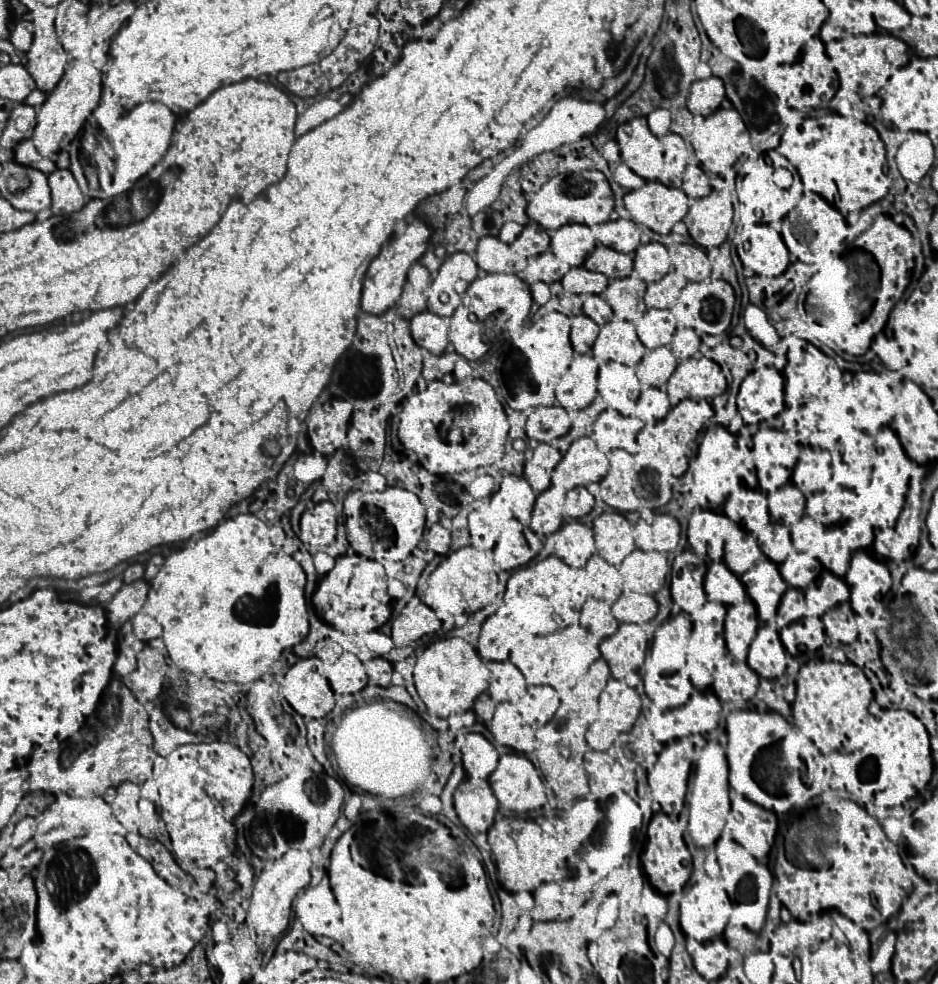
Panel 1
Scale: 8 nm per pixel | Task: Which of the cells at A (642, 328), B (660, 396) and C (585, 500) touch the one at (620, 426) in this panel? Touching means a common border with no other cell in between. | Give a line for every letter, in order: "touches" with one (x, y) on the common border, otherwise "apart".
A: apart
B: touches (639, 419)
C: apart

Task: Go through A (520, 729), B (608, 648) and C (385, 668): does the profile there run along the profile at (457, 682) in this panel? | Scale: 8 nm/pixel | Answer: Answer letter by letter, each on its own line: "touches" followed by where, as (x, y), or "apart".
A: apart
B: apart
C: apart

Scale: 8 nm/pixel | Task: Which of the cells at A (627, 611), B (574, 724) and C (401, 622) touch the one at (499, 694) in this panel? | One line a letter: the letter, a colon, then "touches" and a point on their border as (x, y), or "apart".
A: apart
B: apart
C: apart

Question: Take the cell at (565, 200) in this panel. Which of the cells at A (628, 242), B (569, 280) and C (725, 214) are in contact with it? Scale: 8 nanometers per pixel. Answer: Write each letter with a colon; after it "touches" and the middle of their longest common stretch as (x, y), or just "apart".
A: touches (600, 223)
B: apart
C: apart

